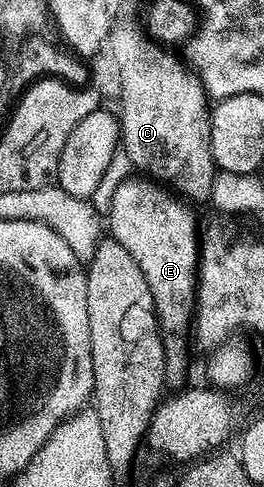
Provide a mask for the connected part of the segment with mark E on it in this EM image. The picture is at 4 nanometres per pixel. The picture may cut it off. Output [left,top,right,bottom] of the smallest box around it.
[106,177,200,332]

